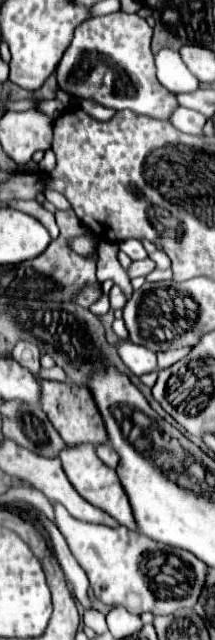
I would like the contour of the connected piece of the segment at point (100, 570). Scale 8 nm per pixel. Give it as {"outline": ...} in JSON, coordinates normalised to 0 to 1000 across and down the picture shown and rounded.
{"outline":[[[247,786],[247,798],[256,798],[256,817],[293,833],[321,858],[340,861],[340,870],[358,873],[358,880],[377,880],[386,892],[414,898],[414,911],[442,933],[488,945],[563,945],[628,961],[656,961],[674,955],[712,961],[786,961],[833,948],[870,948],[870,945],[898,948],[916,942],[916,914],[898,914],[898,930],[879,930],[879,936],[740,936],[702,923],[693,908],[656,892],[656,877],[693,861],[749,858],[749,848],[674,836],[647,836],[637,830],[600,830],[591,823],[498,823],[498,820],[442,820],[340,811],[312,802],[312,795],[274,786]]]}

